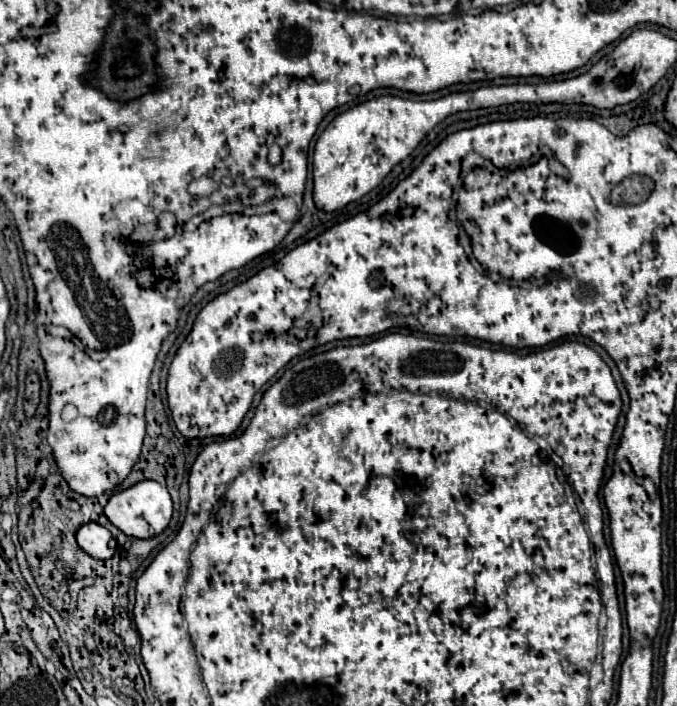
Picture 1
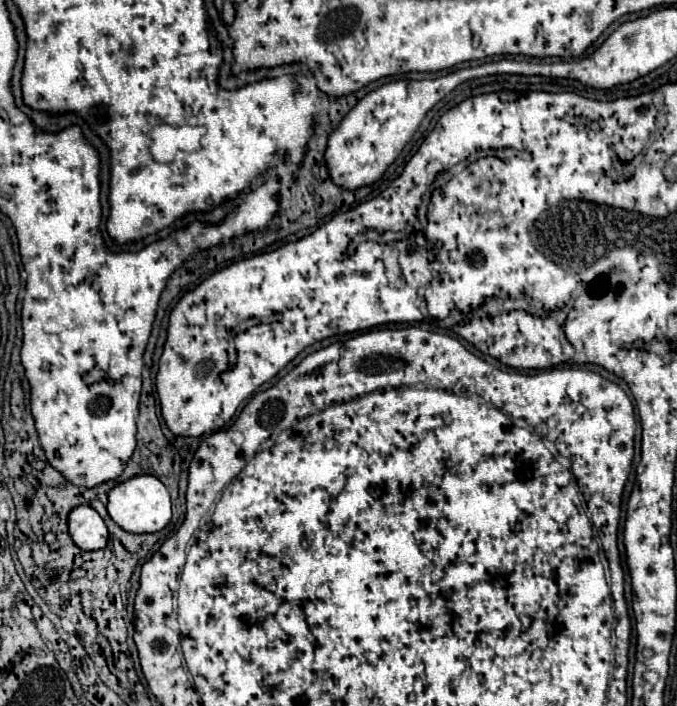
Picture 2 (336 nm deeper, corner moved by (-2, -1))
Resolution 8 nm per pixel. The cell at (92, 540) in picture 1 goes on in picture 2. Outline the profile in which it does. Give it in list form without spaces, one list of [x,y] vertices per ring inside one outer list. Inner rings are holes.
[[[79,505],[69,513],[69,535],[73,537],[75,545],[85,551],[103,549],[109,539],[107,525],[89,505]]]

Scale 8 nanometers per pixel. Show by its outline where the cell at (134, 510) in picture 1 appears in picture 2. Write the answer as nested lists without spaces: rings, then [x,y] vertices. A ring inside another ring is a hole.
[[[137,475],[109,491],[107,511],[111,519],[129,533],[155,533],[161,531],[171,519],[171,501],[165,485],[153,475]]]

